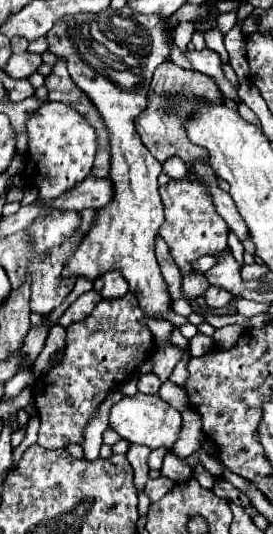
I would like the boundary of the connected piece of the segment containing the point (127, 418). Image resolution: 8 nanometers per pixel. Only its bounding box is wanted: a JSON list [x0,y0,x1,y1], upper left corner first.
[108,393,182,449]

